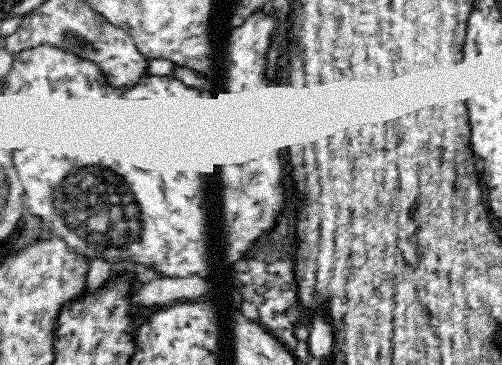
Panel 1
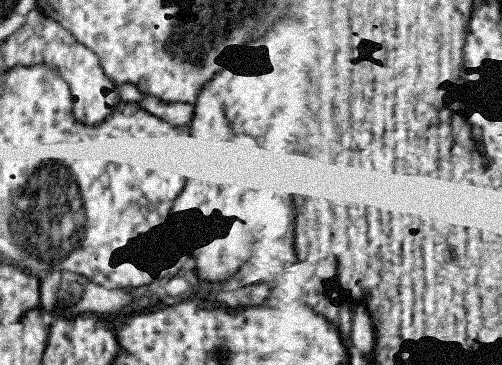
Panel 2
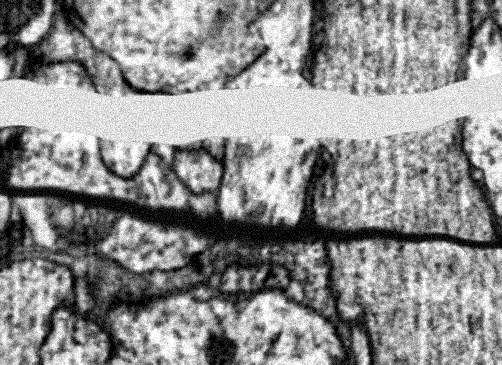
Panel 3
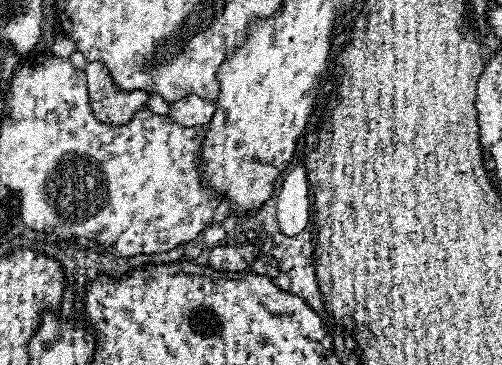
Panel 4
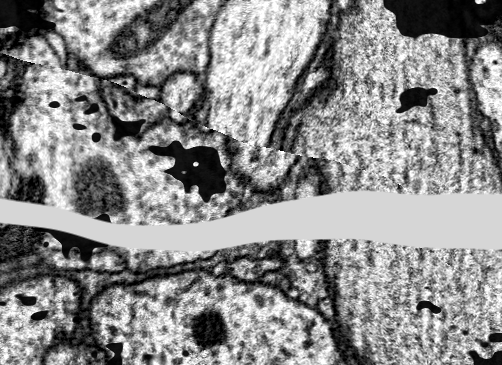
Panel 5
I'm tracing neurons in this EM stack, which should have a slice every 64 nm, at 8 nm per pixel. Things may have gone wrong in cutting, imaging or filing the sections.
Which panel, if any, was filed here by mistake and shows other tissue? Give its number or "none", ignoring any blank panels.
none

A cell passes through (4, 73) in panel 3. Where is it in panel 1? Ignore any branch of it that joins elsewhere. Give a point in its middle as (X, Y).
(7, 26)

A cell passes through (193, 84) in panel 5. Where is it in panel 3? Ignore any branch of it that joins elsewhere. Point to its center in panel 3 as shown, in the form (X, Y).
(199, 172)

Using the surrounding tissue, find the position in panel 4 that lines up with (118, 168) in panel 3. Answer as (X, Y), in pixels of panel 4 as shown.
(108, 115)

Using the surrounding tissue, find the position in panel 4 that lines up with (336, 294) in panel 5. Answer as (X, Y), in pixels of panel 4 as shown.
(324, 278)

